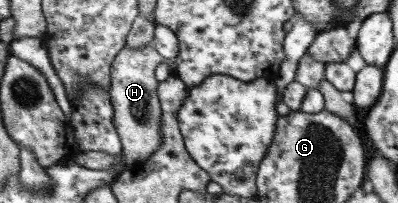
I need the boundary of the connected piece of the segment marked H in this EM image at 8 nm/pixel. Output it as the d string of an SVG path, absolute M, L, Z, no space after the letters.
M150 43L132 49L132 47L123 46L113 58L110 63L110 87L108 94L110 95L110 102L113 108L112 124L119 136L122 151L124 153L124 161L127 166L134 163L142 163L152 155L153 151L160 146L161 134L160 134L160 107L158 97L156 96L156 85L158 81L155 80L153 70L157 67L158 63L165 62Z

